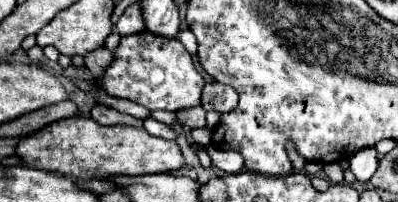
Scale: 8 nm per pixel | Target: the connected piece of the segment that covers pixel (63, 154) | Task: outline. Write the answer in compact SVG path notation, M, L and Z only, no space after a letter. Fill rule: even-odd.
M69 117L53 121L47 129L39 129L31 137L23 137L17 143L17 157L27 167L57 171L77 181L91 177L109 175L147 175L147 173L169 173L183 165L183 155L175 141L163 141L161 137L149 135L143 127L127 125L99 125L93 119Z

